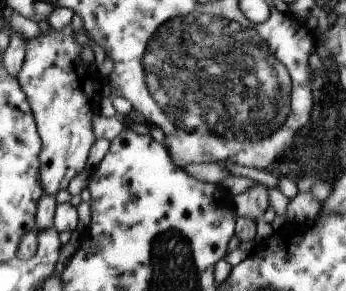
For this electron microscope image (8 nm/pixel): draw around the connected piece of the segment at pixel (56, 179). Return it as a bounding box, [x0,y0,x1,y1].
[16,25,99,196]

